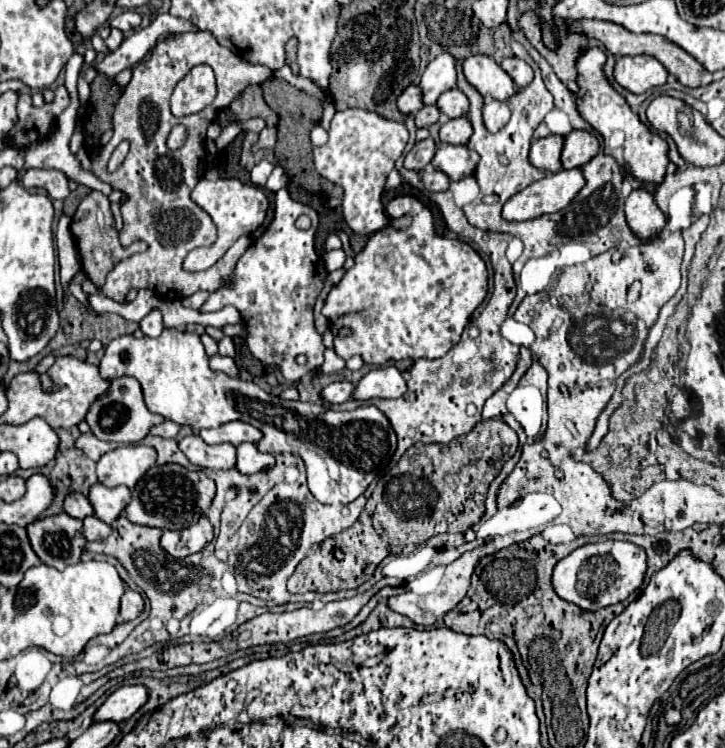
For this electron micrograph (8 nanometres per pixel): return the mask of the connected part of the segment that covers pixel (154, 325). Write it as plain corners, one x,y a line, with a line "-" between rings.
153,310
151,314
147,314
147,316
141,320
141,330
143,330
143,334
145,334
145,336
157,338
157,336
163,332
161,312
159,312
159,310

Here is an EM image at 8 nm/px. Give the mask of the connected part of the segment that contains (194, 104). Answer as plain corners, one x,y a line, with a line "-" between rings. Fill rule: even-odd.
195,66
177,86
171,96
171,112
175,116
189,116
201,112
215,100
215,76
209,66

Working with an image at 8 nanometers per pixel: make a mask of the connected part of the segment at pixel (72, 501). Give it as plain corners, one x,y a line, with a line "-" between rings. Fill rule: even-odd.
69,494
65,500
65,512
73,518
79,518
79,520
95,514
91,502
83,494

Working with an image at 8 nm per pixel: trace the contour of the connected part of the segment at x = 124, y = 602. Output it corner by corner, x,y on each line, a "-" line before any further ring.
125,590
123,598
121,598
121,618
127,622
127,620
135,620
145,608
145,602
141,598
139,592
135,590

